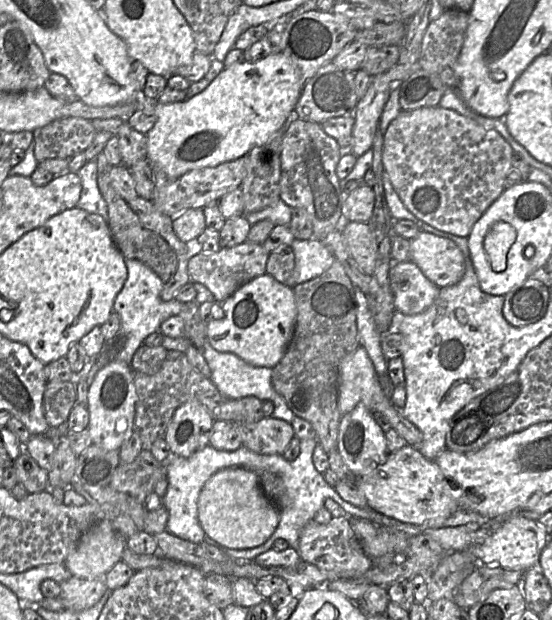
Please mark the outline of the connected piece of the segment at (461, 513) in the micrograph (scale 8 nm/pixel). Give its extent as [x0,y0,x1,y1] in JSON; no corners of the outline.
[204,436,490,561]

